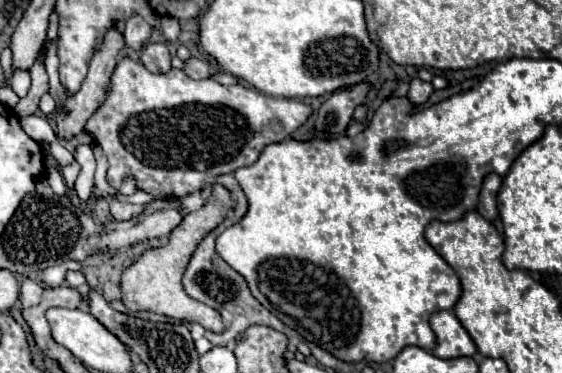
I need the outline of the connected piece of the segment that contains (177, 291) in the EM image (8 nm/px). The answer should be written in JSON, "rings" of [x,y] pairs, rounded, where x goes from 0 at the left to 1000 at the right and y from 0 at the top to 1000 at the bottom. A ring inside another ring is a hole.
{"rings":[[[381,493],[377,499],[377,520],[367,536],[367,547],[356,563],[338,568],[338,574],[331,574],[324,584],[324,595],[302,622],[295,660],[278,660],[278,665],[256,670],[249,681],[249,692],[217,729],[214,772],[217,772],[217,810],[221,810],[221,820],[231,836],[267,831],[267,836],[292,842],[292,847],[310,853],[310,858],[352,863],[352,869],[359,869],[374,890],[399,890],[399,869],[391,858],[391,842],[381,826],[374,826],[374,820],[338,799],[327,783],[320,745],[324,745],[324,729],[331,724],[331,708],[335,708],[345,665],[356,654],[359,633],[367,633],[374,617],[381,617],[399,590],[406,558],[413,558],[409,515],[399,499]]]}

